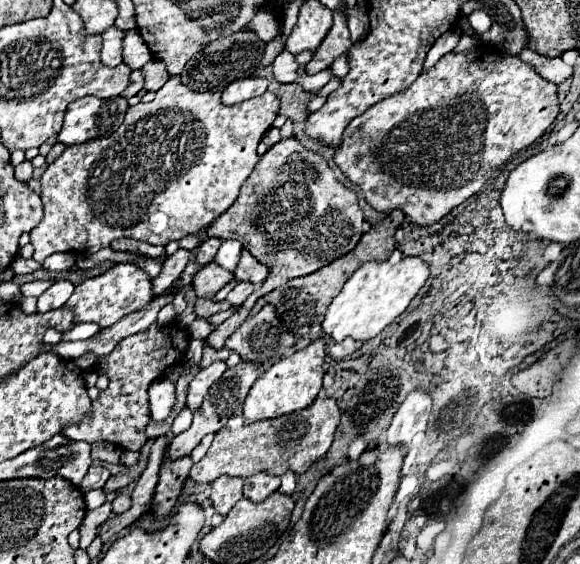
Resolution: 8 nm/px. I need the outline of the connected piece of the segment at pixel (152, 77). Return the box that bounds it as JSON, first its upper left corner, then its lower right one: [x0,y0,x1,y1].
[141,60,169,92]

